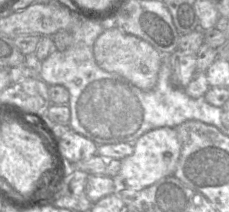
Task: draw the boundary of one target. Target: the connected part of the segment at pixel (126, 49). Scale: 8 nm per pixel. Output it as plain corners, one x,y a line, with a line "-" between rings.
105,26
93,46
93,55
97,65
107,71
116,73
143,91
152,90
157,83
158,73
163,61
163,55
147,41
127,34
117,26

